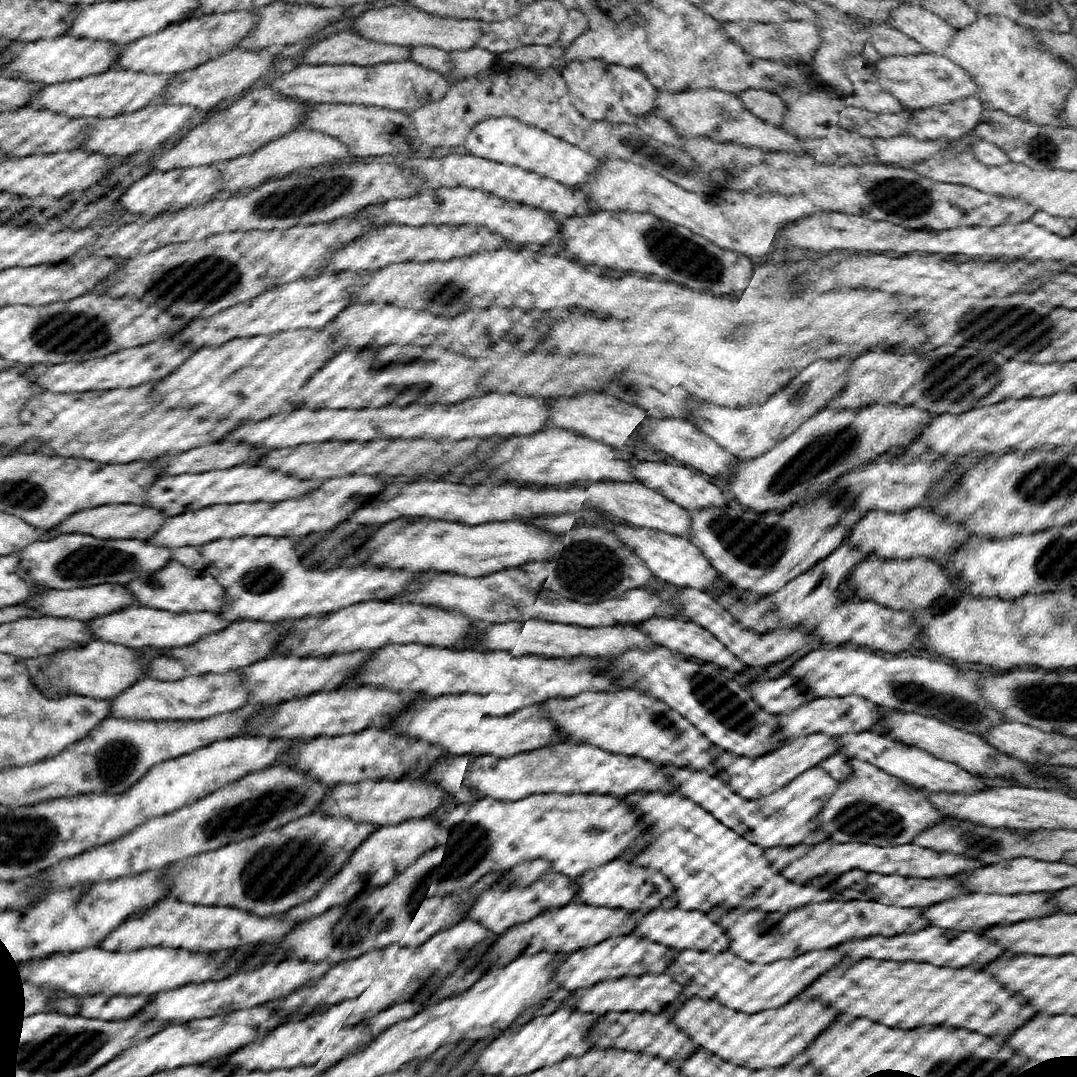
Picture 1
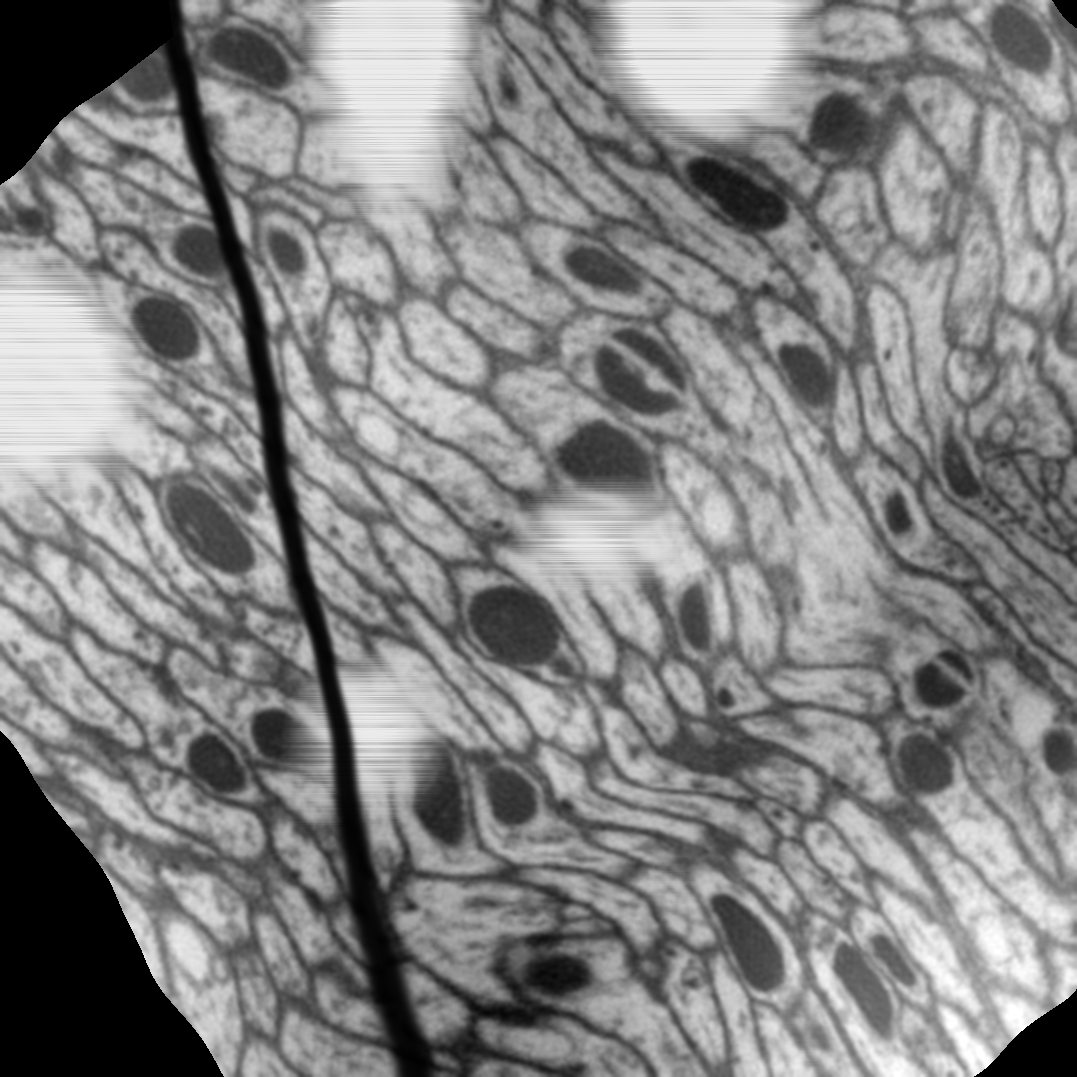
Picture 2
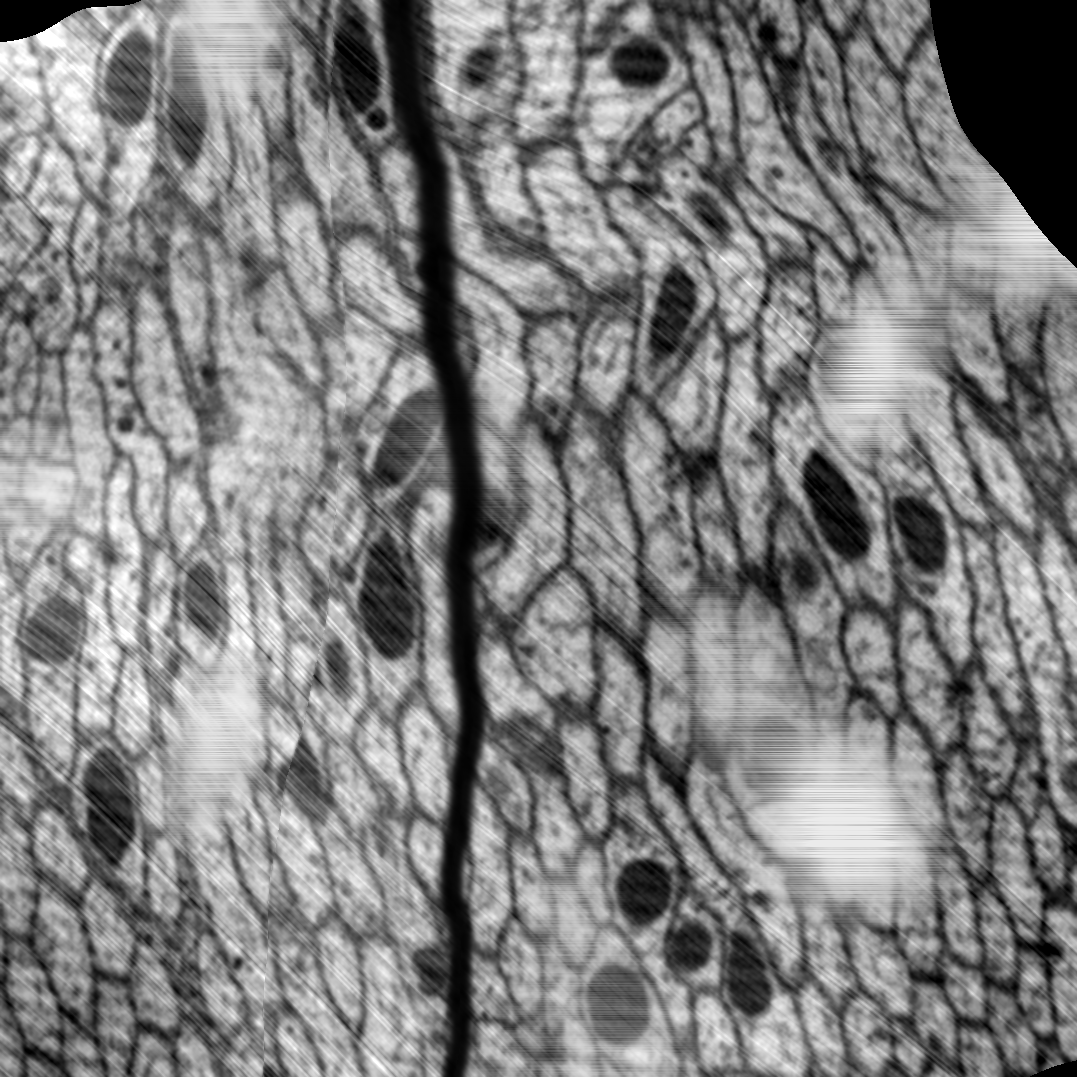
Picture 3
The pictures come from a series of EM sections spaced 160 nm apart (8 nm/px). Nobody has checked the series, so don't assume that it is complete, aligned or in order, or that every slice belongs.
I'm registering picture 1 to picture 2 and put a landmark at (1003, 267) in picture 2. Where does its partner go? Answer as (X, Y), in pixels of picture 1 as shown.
(537, 43)

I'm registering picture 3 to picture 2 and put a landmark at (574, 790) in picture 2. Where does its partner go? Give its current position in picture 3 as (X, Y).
(547, 316)

